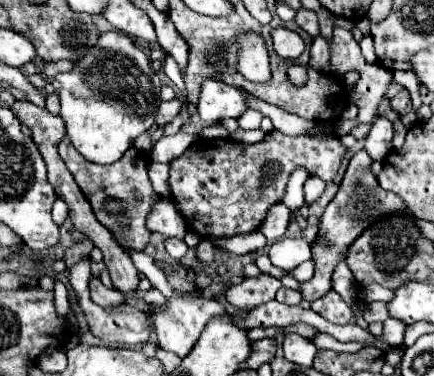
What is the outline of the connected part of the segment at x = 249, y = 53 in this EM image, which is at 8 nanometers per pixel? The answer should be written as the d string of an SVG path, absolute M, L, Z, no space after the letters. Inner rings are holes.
M247 33L237 43L241 45L239 59L237 59L237 69L241 71L241 75L255 83L265 83L267 79L271 79L265 41L255 33Z

